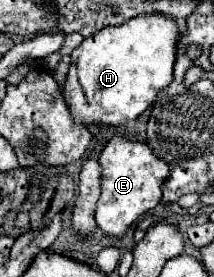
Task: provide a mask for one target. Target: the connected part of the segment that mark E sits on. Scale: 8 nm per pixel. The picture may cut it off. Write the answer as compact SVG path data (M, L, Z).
M116 133L100 153L102 193L96 207L96 223L108 235L122 237L126 229L144 213L154 209L162 199L162 185L170 175L170 167L160 159L148 143L132 141Z

